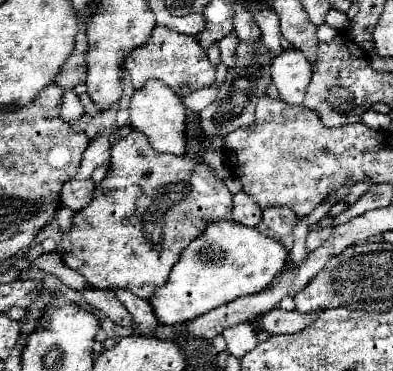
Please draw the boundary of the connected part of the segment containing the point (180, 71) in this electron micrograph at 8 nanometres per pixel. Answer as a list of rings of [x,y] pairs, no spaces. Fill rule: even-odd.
[[[155,27],[149,41],[127,55],[125,67],[135,89],[141,89],[149,79],[159,79],[169,85],[179,97],[185,97],[203,87],[211,87],[215,81],[215,67],[209,63],[207,53],[201,49],[199,41],[191,35],[181,35],[167,27]]]

